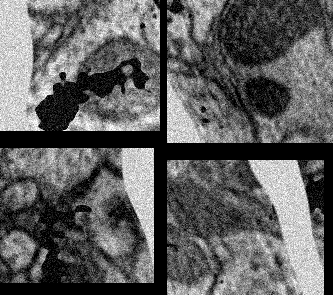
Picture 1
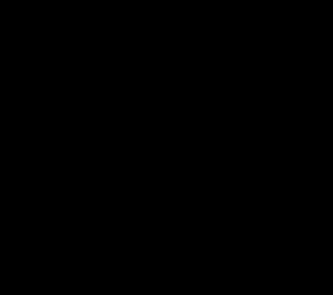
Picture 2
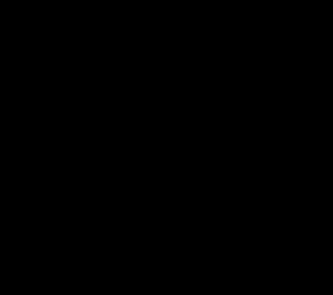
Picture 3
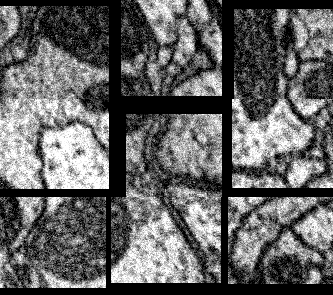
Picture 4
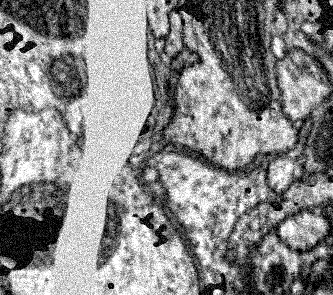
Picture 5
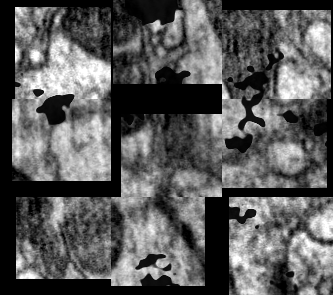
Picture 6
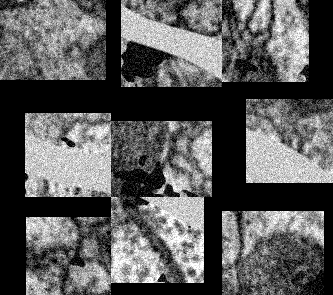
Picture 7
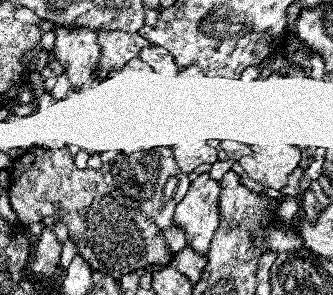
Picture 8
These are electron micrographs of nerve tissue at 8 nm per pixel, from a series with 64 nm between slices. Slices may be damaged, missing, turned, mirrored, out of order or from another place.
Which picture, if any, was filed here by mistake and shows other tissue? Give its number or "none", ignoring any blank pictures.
8

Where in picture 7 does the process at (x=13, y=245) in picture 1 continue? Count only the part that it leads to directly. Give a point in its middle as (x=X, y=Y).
(x=211, y=12)

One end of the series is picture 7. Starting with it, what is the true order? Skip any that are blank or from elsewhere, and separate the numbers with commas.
7, 6, 5, 4, 1

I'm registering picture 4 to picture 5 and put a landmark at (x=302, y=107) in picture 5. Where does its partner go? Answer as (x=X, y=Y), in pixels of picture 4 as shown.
(x=307, y=102)

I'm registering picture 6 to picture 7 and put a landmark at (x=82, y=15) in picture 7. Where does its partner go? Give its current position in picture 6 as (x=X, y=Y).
(x=98, y=62)

